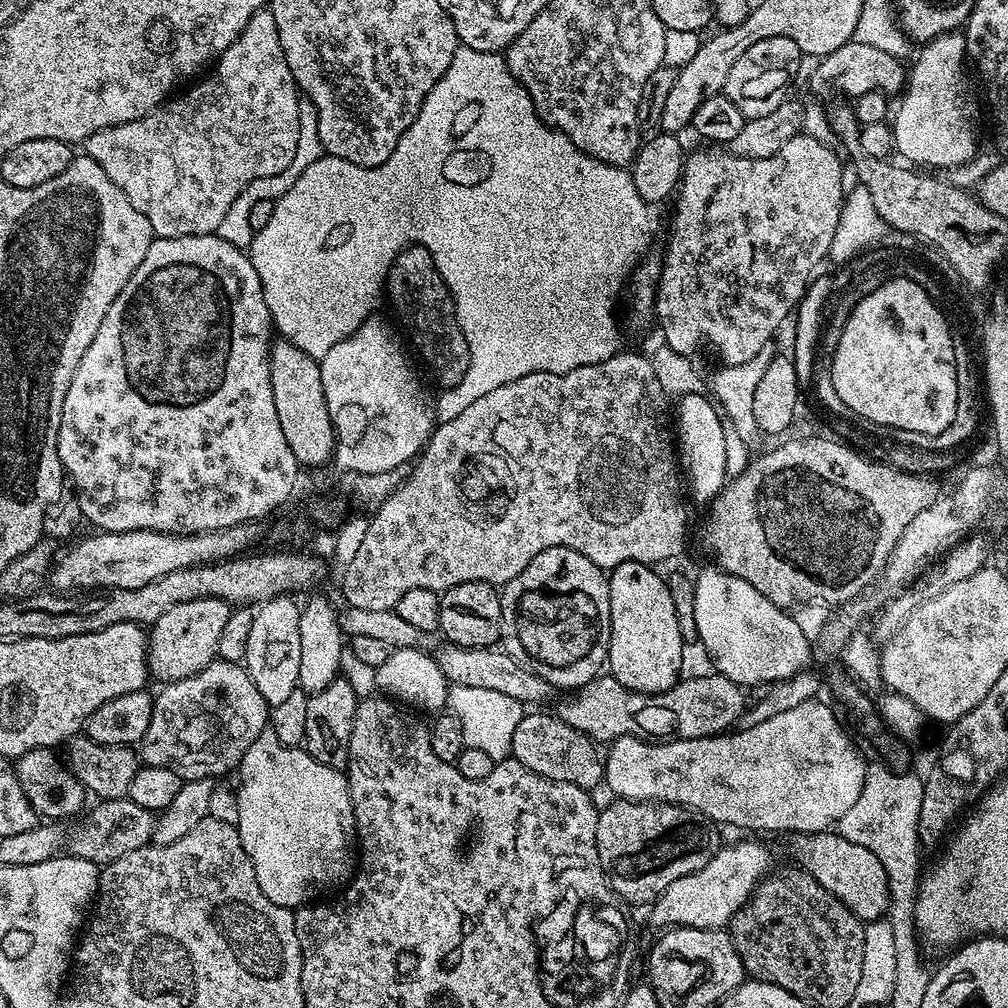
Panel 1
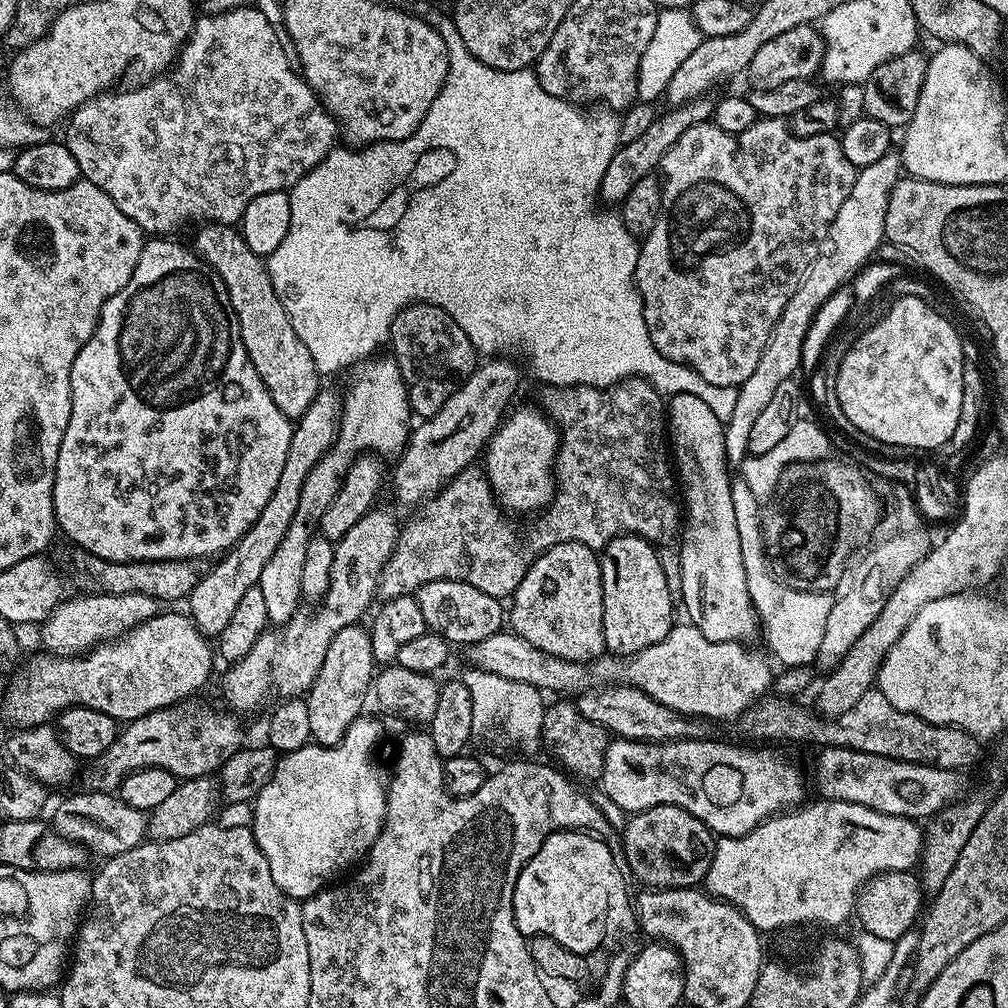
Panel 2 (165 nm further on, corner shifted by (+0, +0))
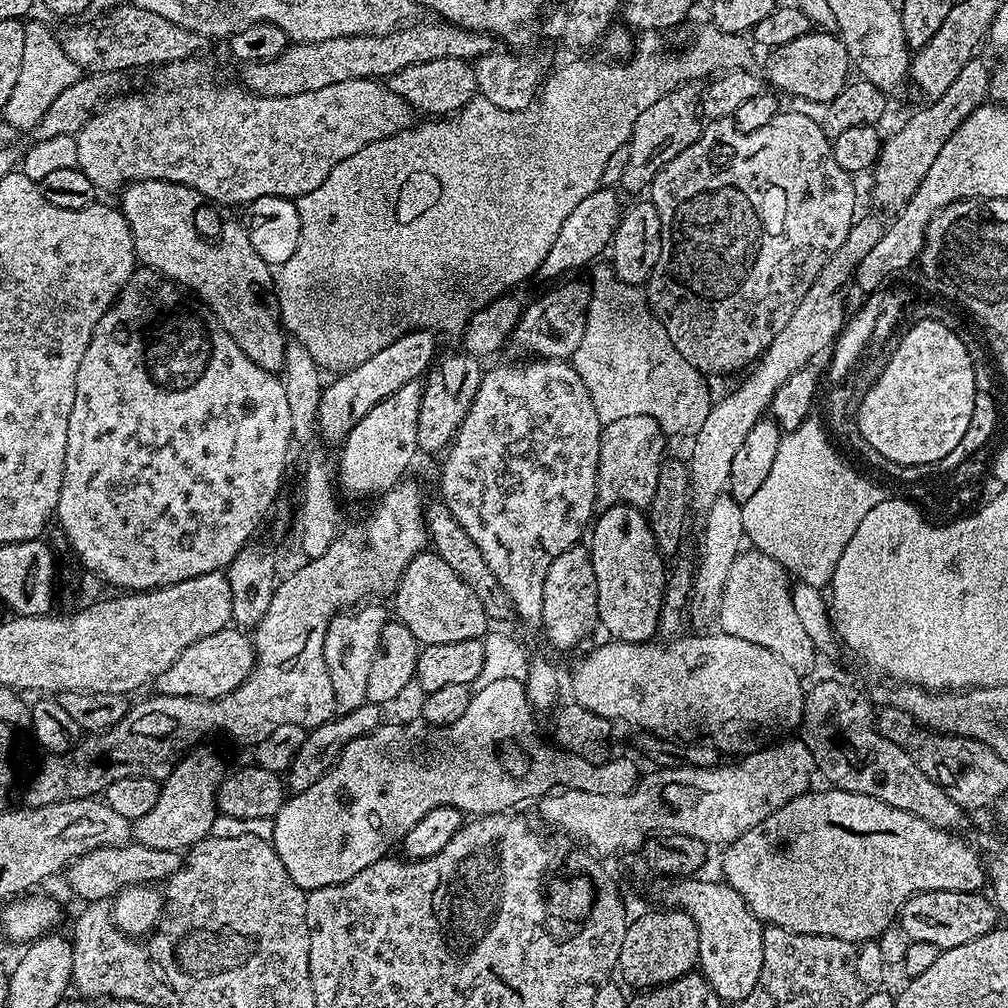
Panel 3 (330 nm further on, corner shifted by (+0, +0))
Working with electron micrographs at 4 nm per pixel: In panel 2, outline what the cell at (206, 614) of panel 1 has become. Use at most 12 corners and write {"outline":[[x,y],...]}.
{"outline":[[339,391],[295,421],[282,478],[254,526],[186,604],[218,638],[294,522],[306,474],[336,440]]}

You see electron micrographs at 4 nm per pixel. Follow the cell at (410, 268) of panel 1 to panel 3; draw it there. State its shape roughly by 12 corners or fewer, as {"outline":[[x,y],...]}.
{"outline":[[463,350],[437,355],[418,410],[418,449],[451,445],[482,375]]}

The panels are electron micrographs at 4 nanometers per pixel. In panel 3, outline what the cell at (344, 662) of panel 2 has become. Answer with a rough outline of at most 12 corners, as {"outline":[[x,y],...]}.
{"outline":[[368,602],[335,616],[324,661],[337,713],[366,703],[386,613]]}

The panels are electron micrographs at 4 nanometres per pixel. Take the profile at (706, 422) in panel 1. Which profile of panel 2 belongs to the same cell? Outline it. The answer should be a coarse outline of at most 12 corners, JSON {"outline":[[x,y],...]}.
{"outline":[[702,398],[667,401],[689,623],[743,643],[747,592],[724,449]]}

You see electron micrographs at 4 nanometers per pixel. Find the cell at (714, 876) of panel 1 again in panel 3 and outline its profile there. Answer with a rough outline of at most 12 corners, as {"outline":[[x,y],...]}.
{"outline":[[809,790],[723,845],[765,925],[876,940],[974,892],[955,831]]}

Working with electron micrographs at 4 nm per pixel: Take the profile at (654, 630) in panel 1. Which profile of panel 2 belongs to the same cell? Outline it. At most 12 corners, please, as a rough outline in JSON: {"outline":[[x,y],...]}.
{"outline":[[640,536],[599,553],[604,646],[627,658],[674,626],[668,572]]}

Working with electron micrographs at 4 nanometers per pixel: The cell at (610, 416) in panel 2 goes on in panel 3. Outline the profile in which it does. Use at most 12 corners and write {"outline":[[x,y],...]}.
{"outline":[[649,416],[604,424],[596,504],[647,509],[665,433]]}

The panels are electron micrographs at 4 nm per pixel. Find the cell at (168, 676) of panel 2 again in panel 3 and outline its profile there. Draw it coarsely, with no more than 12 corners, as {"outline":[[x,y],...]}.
{"outline":[[234,626],[186,646],[154,680],[161,696],[217,700],[252,673]]}

